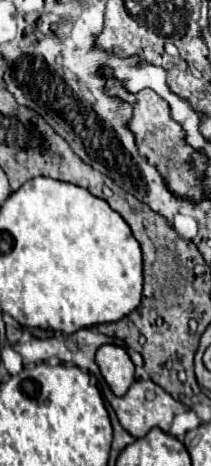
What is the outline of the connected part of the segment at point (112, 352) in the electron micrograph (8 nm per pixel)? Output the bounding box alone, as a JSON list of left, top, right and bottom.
[97,343,135,395]

